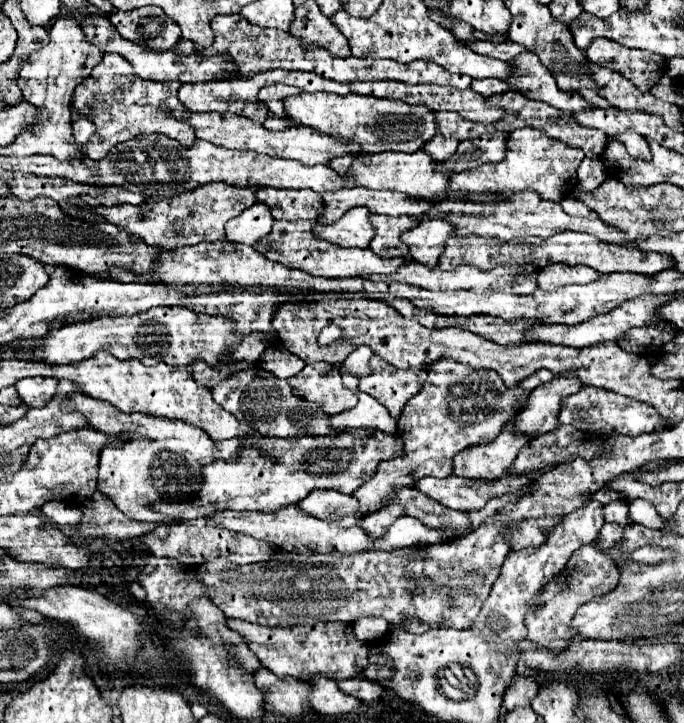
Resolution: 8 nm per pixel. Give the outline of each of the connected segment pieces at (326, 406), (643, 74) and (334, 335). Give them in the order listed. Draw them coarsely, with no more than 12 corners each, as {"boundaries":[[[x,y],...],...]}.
{"boundaries":[[[307,364],[291,378],[295,394],[327,414],[357,404],[339,368]],[[595,38],[589,62],[647,92],[667,70],[661,56]],[[327,324],[321,330],[317,344],[329,346],[343,336],[337,324]]]}

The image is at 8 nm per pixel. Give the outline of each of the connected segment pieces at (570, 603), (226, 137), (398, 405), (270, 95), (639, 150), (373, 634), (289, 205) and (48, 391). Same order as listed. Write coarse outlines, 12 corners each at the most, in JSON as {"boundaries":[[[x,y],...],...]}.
{"boundaries":[[[603,524],[601,550],[579,548],[541,590],[527,638],[555,652],[573,638],[577,608],[617,586],[607,548],[623,538]],[[175,112],[199,140],[305,166],[359,154],[313,128],[271,132],[230,112]],[[379,356],[359,390],[393,418],[415,396],[425,368],[397,370]],[[269,84],[259,90],[259,100],[267,104],[273,116],[283,118],[285,96],[301,90],[287,84]],[[623,132],[613,138],[625,144],[633,158],[651,158],[643,136]],[[383,618],[353,624],[359,640],[371,644],[389,630]],[[257,188],[257,202],[275,220],[323,216],[321,194]],[[23,378],[15,384],[27,406],[43,406],[55,396],[57,380]]]}

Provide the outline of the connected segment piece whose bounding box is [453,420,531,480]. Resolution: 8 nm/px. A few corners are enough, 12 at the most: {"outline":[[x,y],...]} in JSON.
{"outline":[[509,420],[499,436],[459,452],[453,474],[499,480],[511,476],[531,442]]}

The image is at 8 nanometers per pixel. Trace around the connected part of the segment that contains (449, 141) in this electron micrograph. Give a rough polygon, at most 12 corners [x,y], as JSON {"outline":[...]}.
{"outline":[[437,134],[423,146],[435,162],[455,154],[459,140]]}

